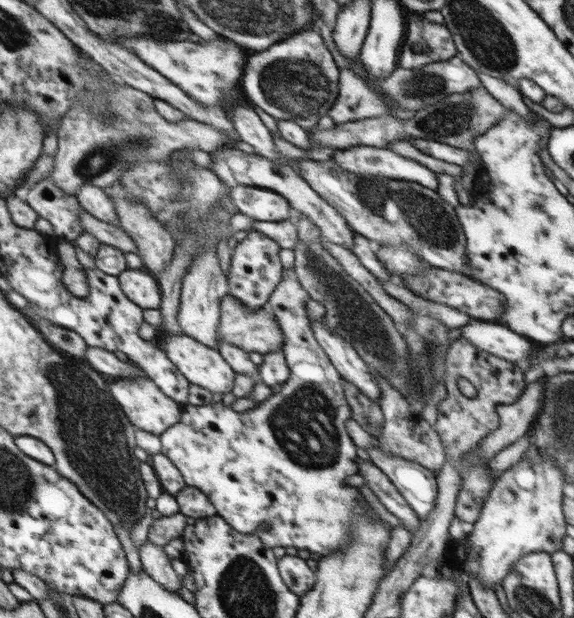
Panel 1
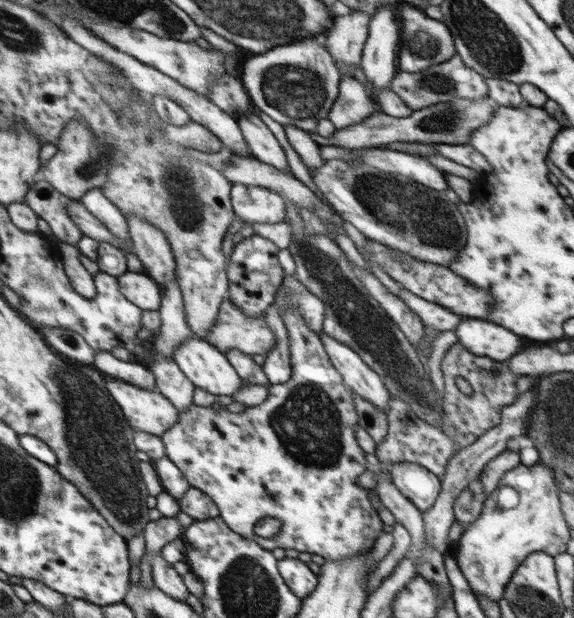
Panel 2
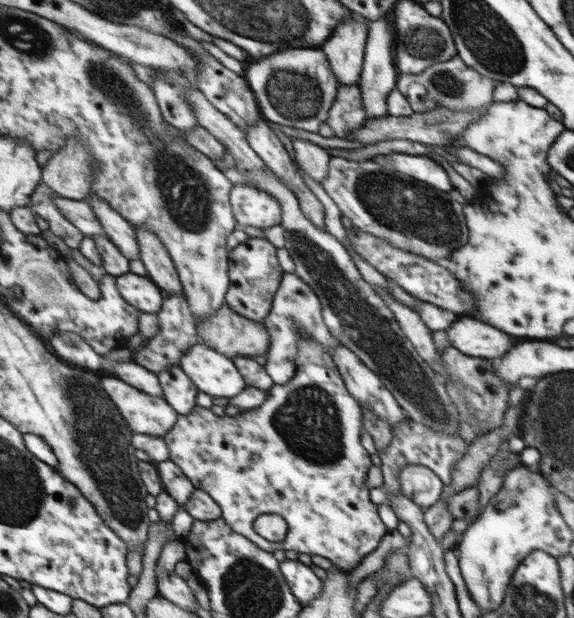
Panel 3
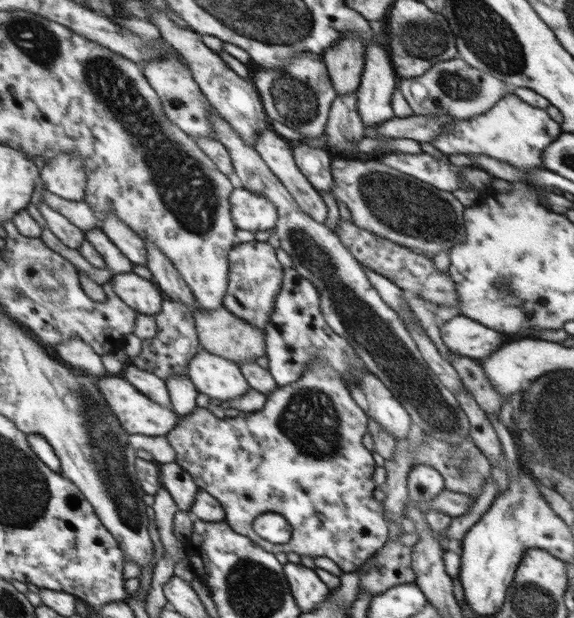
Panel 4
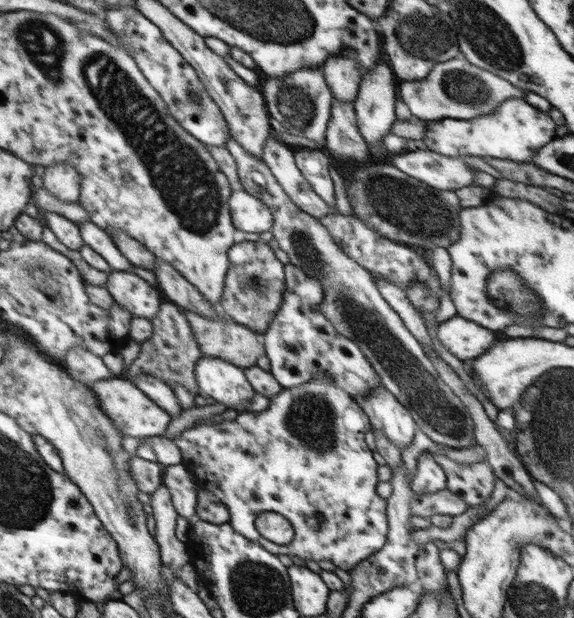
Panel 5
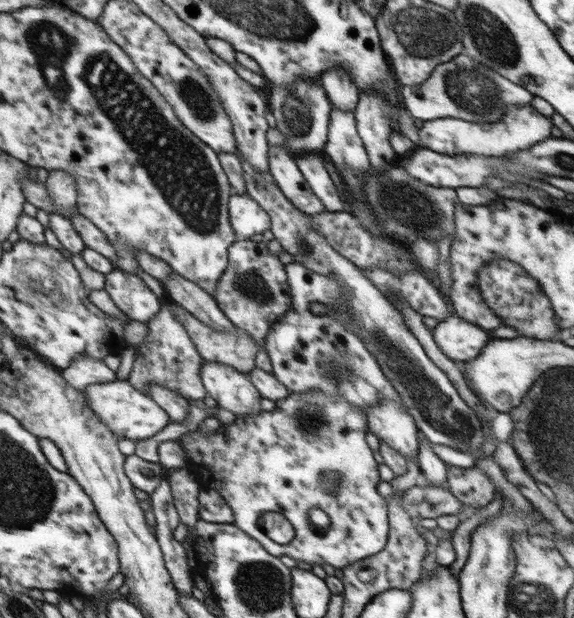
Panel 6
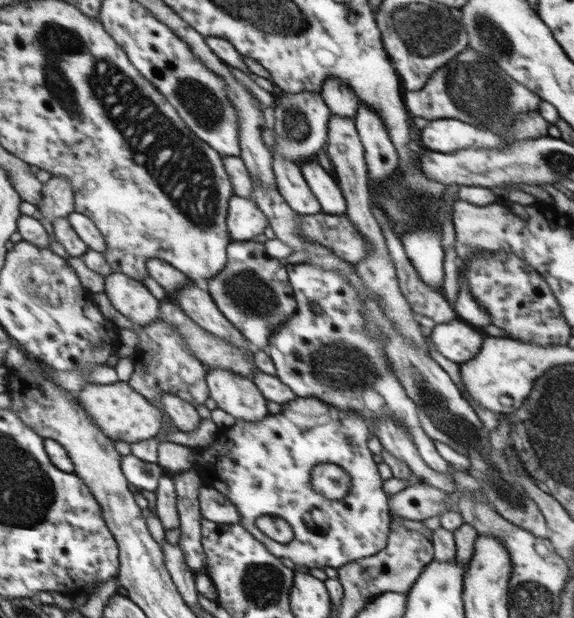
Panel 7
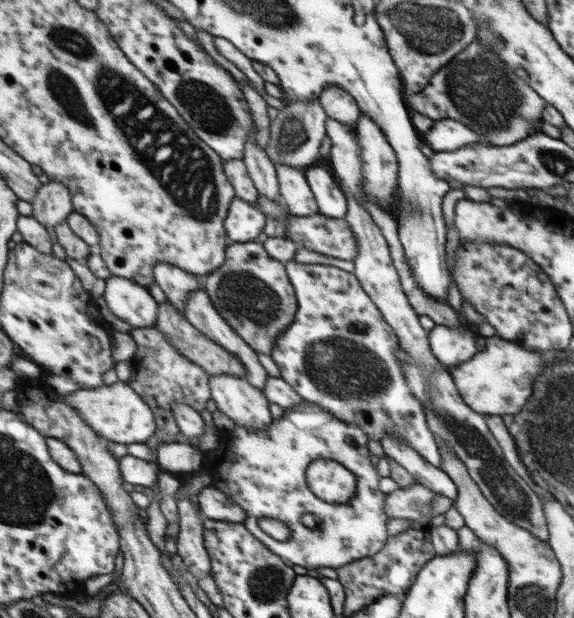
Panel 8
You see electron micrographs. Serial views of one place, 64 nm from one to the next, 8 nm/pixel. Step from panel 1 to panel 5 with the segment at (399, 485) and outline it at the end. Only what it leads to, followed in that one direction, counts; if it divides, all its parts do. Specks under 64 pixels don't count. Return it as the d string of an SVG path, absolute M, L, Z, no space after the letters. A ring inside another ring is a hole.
M421 453L417 461L417 470L410 482L413 496L425 493L439 492L446 489L446 478L443 470L431 460L427 453Z

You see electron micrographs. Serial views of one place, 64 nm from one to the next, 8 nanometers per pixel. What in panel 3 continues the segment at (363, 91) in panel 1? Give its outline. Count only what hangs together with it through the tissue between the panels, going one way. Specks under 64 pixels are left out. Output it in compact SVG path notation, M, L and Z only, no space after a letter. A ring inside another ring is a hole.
M345 84L339 86L335 102L328 112L327 126L335 138L345 139L366 122L363 103L361 103L358 85Z

